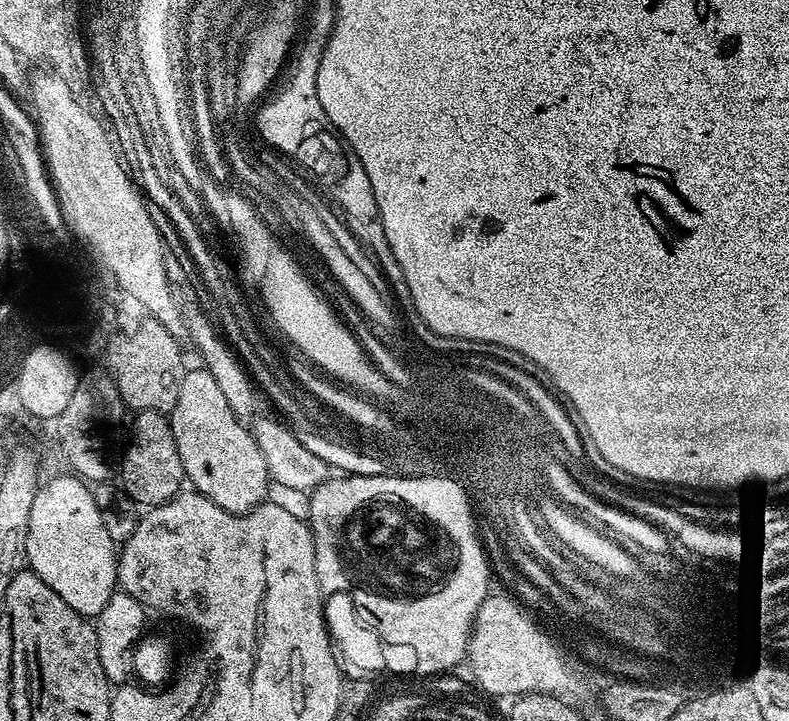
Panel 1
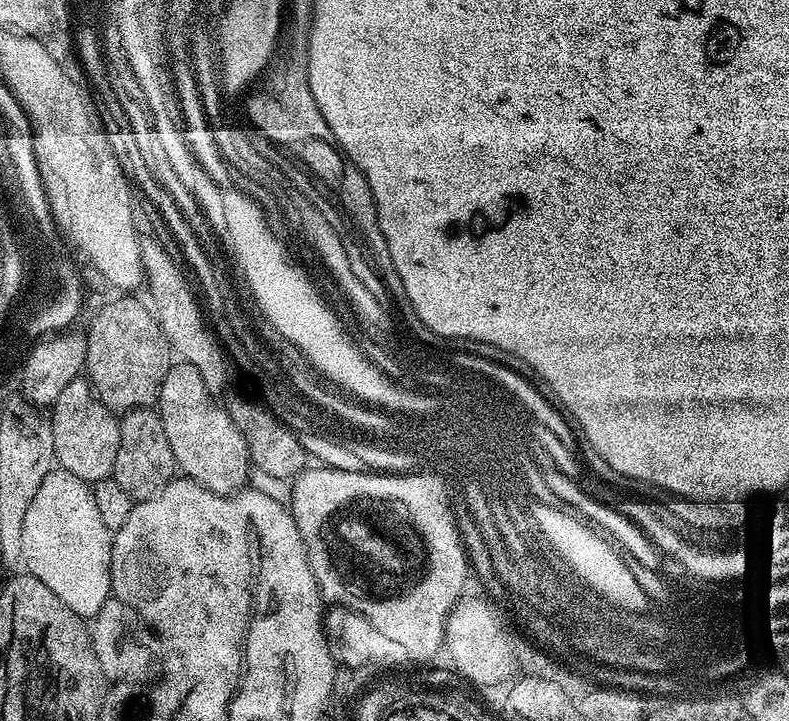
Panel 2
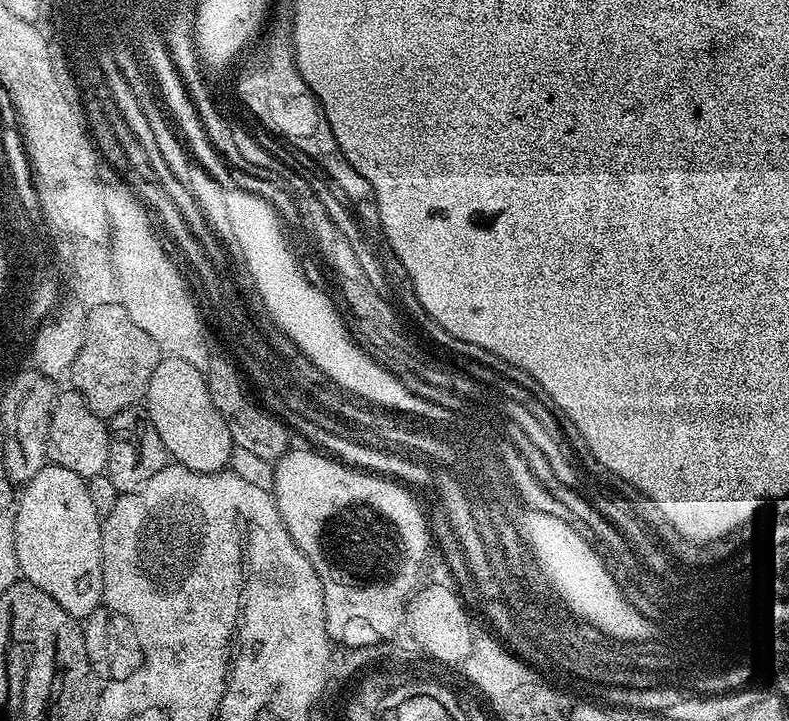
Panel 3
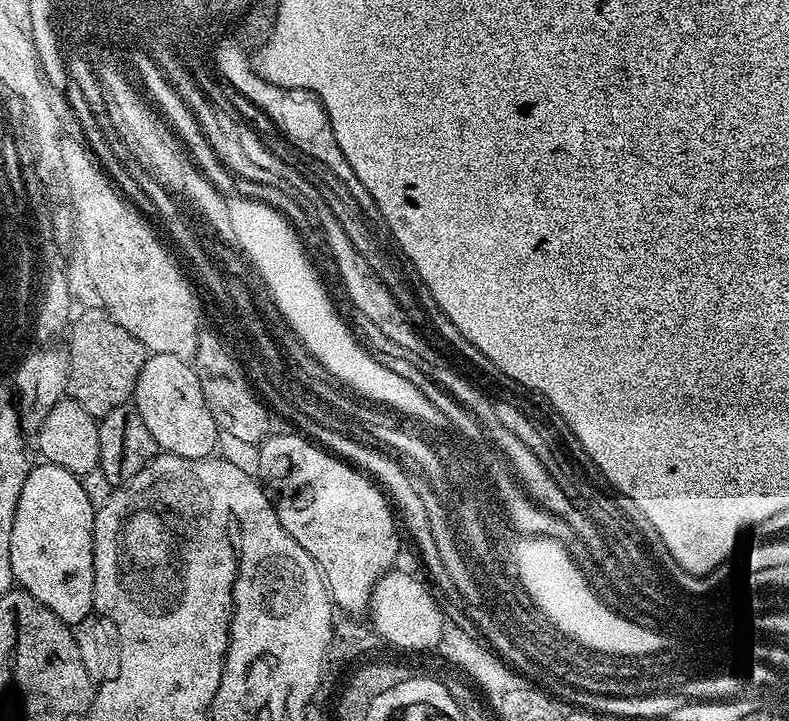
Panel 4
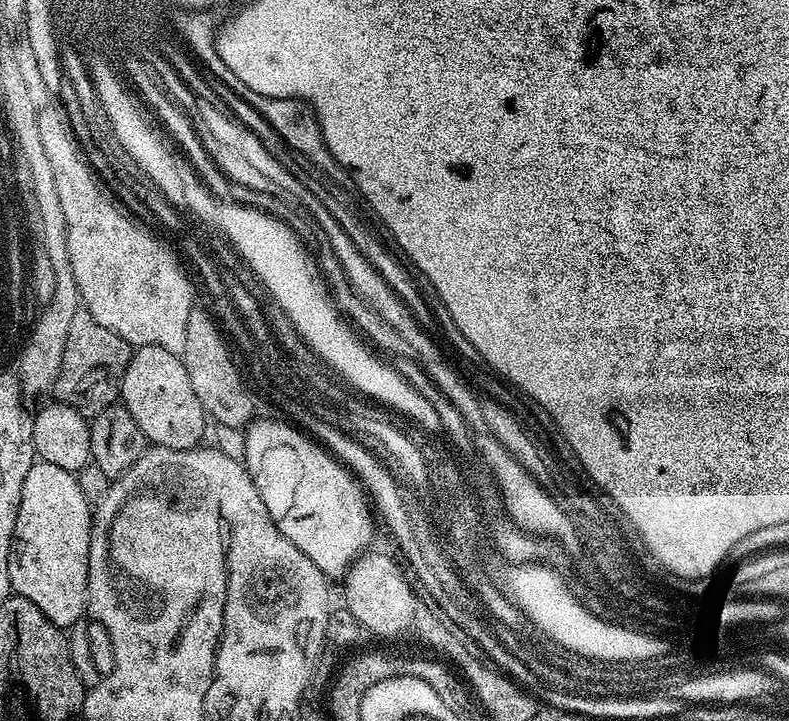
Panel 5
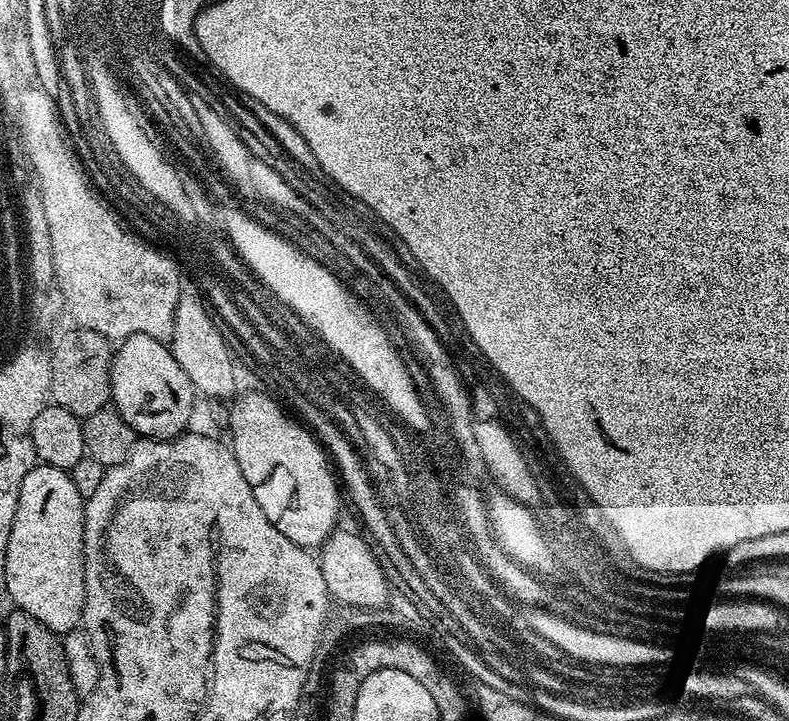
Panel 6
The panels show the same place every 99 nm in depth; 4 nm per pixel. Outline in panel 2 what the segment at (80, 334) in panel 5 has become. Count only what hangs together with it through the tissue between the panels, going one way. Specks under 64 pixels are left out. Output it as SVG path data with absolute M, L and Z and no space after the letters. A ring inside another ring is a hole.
M127 301L110 302L99 309L101 311L92 320L92 325L86 331L86 358L84 367L87 379L90 381L92 391L106 407L113 413L123 414L130 408L150 408L159 401L162 382L174 363L172 345L167 337L160 333L160 321L146 320L140 312L130 306ZM144 332L154 332L146 337Z

